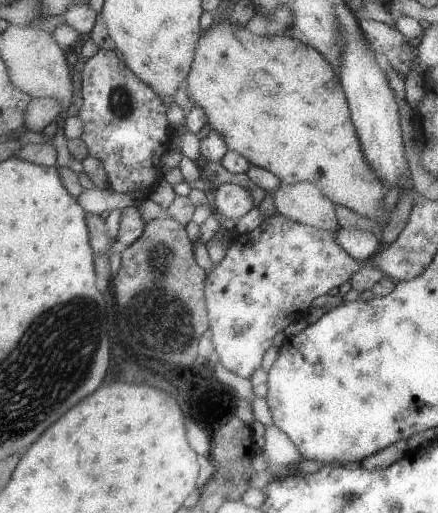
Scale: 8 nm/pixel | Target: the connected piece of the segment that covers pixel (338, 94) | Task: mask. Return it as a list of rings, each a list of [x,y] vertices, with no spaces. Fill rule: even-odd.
[[[226,17],[219,23],[212,23],[209,29],[203,33],[196,47],[195,59],[186,80],[186,92],[188,98],[196,107],[202,107],[207,114],[208,124],[211,130],[220,133],[230,151],[236,151],[243,154],[249,161],[270,170],[281,178],[282,183],[293,185],[302,181],[312,181],[321,188],[321,193],[328,197],[335,205],[346,207],[362,216],[375,220],[382,228],[386,227],[389,214],[394,207],[388,211],[385,206],[384,195],[388,190],[388,184],[383,183],[381,179],[374,174],[373,168],[365,162],[365,157],[361,149],[360,139],[357,137],[357,129],[353,125],[352,114],[350,114],[348,100],[337,77],[337,72],[333,70],[331,64],[314,47],[306,46],[305,42],[293,39],[290,34],[282,35],[258,35],[252,34],[246,25],[237,26],[229,22]]]

